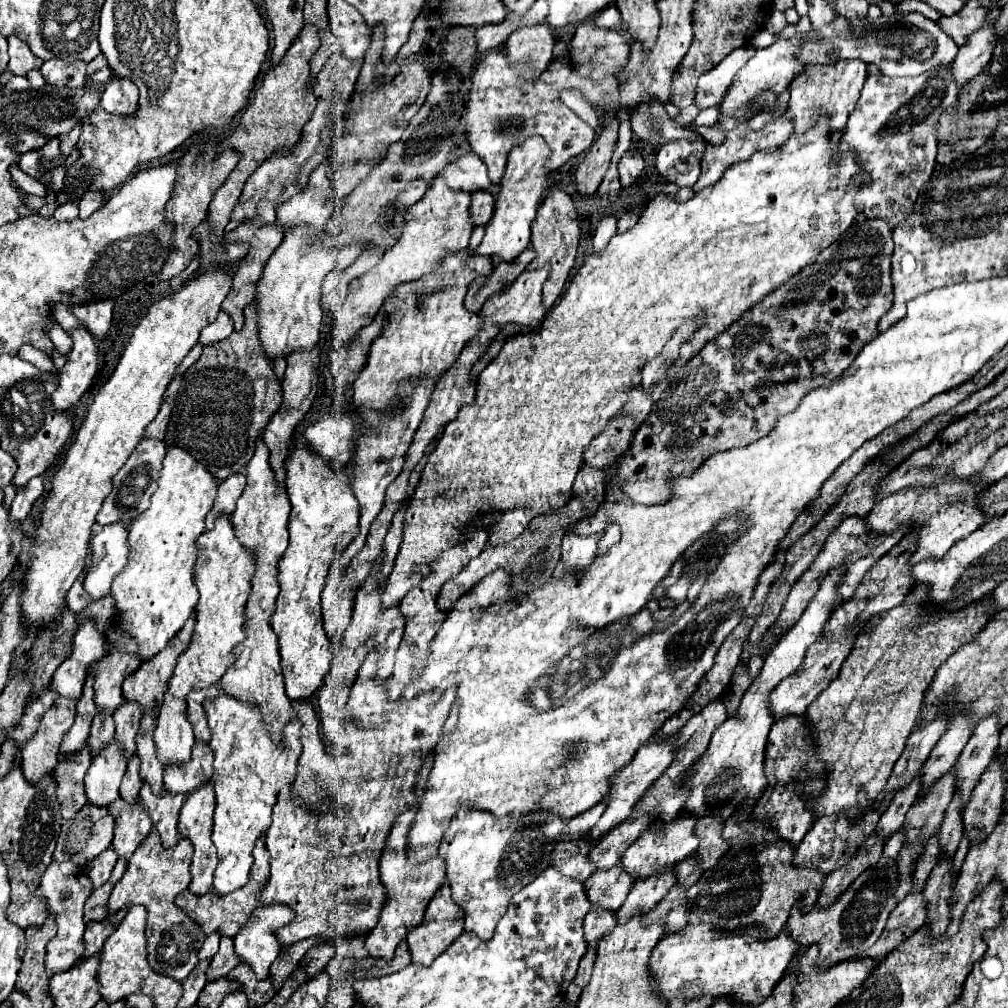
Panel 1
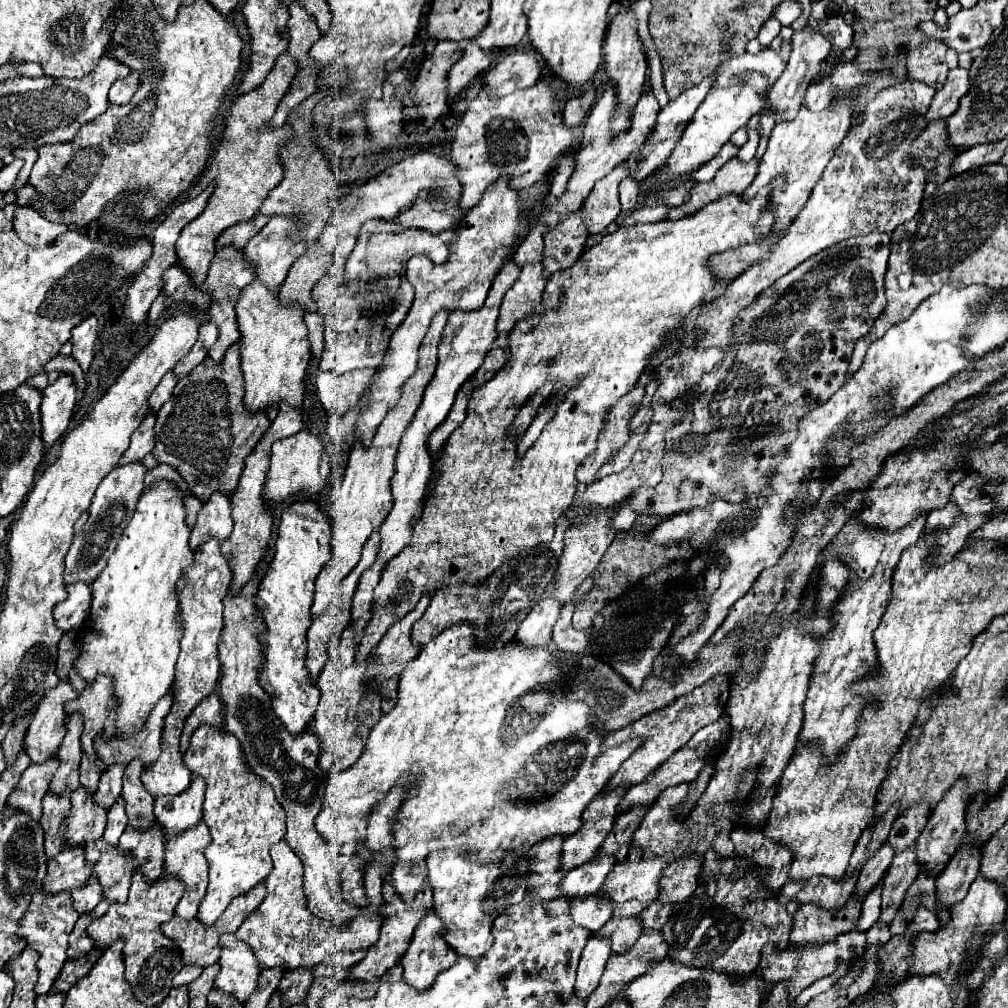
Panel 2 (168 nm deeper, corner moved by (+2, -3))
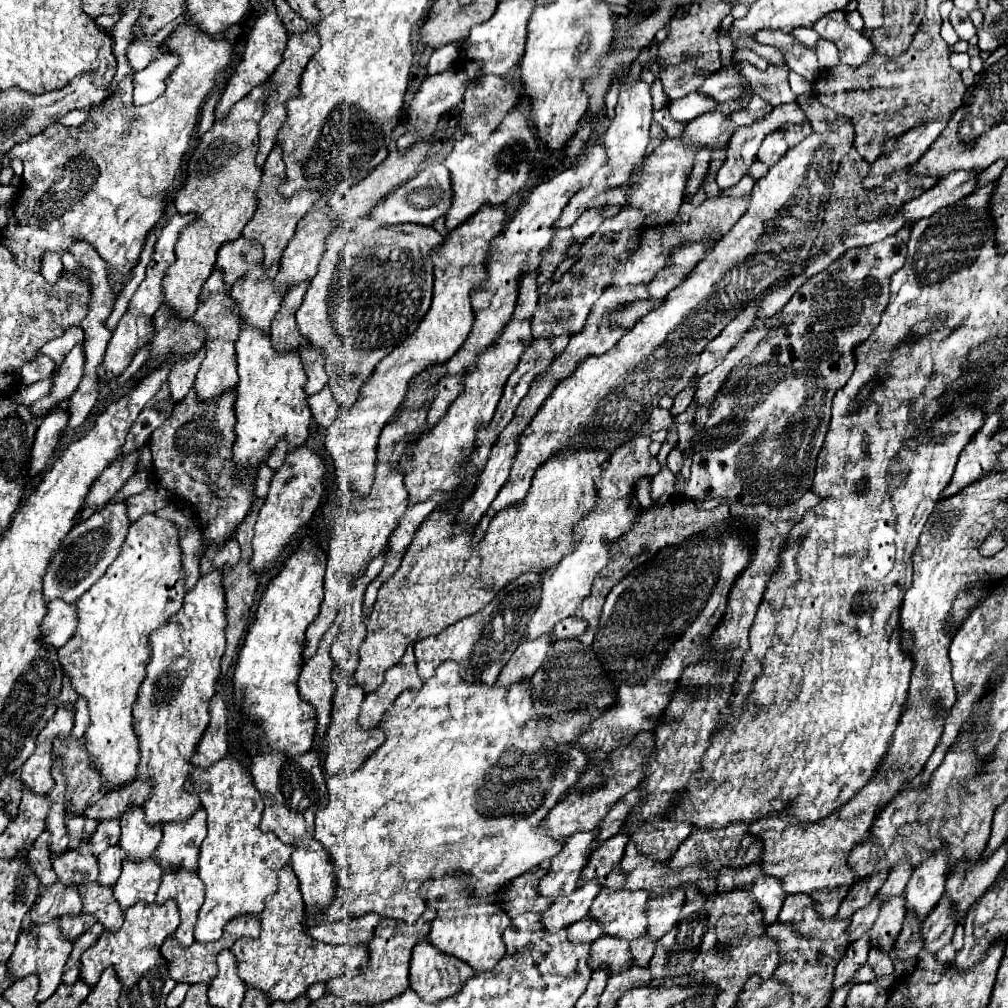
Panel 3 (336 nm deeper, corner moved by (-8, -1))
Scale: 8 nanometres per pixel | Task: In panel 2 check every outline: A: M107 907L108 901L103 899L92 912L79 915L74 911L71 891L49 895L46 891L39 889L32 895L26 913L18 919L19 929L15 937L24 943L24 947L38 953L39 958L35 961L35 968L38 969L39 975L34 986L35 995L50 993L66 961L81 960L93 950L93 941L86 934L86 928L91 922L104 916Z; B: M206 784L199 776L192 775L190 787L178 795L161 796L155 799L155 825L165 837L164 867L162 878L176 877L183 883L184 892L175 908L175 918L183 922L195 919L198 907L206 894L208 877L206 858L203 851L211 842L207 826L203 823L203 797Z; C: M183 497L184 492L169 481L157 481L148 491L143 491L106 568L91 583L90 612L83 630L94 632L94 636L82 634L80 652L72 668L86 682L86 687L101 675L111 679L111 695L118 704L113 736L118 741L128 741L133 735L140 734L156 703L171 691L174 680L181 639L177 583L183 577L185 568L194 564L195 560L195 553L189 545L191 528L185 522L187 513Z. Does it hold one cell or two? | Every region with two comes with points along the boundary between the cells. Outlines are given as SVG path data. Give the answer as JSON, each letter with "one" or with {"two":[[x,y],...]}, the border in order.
{"A":{"two":[[79,915],[68,936],[67,960]]},"B":{"two":[[202,821],[190,830],[165,841]]},"C":"one"}

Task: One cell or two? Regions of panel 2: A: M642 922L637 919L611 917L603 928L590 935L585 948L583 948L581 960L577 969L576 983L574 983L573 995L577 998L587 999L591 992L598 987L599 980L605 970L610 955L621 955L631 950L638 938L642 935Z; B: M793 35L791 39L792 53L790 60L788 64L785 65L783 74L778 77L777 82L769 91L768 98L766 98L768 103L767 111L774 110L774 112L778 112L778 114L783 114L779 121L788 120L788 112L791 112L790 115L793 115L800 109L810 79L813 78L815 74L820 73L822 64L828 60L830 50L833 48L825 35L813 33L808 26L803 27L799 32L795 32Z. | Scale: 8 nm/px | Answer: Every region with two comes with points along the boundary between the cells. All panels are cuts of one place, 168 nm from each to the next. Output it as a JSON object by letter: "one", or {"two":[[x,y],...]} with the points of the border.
{"A":{"two":[[592,934],[599,938],[605,936],[610,941],[611,954]]},"B":"one"}

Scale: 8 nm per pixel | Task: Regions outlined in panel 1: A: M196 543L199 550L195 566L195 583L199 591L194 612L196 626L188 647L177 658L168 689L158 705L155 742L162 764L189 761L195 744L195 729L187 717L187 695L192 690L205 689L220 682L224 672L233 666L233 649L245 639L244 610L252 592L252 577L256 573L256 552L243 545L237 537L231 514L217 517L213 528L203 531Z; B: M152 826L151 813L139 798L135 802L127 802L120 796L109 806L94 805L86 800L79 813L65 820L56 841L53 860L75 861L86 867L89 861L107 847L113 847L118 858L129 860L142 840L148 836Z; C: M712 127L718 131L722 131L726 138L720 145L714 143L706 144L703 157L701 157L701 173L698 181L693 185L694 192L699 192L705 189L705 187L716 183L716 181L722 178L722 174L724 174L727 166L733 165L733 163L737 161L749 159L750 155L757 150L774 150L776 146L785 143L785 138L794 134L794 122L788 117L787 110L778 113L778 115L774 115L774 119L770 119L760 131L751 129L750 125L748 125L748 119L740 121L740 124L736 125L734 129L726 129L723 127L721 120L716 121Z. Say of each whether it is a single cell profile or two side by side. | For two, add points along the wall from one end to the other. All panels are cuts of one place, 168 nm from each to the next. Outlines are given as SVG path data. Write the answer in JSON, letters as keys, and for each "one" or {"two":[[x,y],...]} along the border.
{"A":"one","B":{"two":[[109,806],[110,812],[114,816],[114,832],[110,843],[111,846]]},"C":"one"}

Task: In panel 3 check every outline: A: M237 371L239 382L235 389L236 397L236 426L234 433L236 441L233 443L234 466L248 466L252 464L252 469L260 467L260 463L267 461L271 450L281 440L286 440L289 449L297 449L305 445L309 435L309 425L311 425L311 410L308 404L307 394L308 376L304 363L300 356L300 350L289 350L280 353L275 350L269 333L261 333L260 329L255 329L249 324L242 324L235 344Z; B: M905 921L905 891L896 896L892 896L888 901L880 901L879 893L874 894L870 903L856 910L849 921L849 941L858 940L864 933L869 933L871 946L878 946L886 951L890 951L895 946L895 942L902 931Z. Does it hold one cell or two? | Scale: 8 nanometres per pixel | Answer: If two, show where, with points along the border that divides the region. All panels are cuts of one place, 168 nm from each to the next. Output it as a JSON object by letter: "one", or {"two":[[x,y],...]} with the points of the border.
{"A":"one","B":{"two":[[883,902],[879,907],[878,915],[873,921],[869,932]]}}

